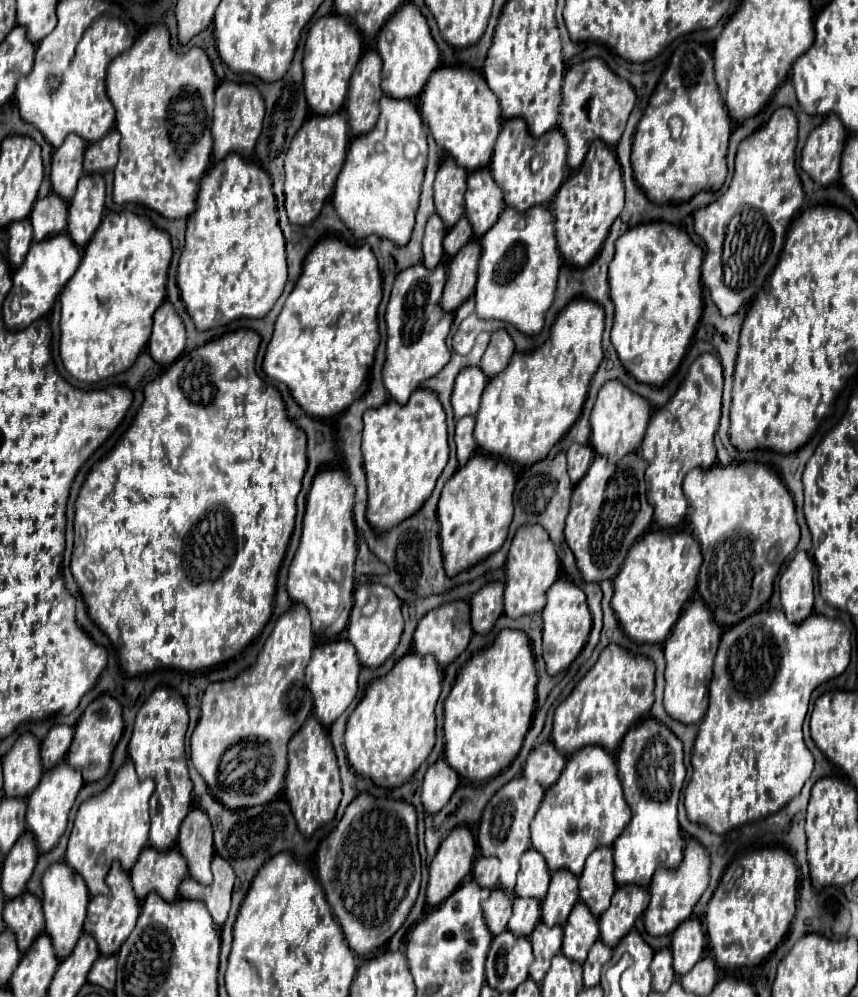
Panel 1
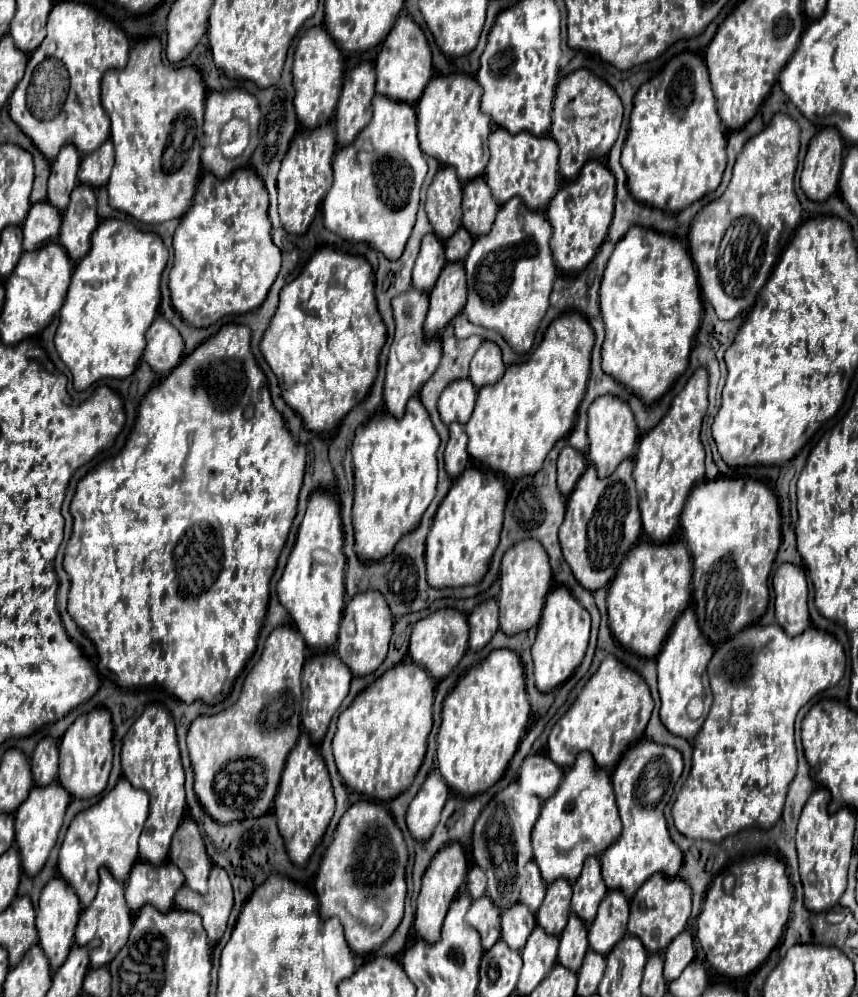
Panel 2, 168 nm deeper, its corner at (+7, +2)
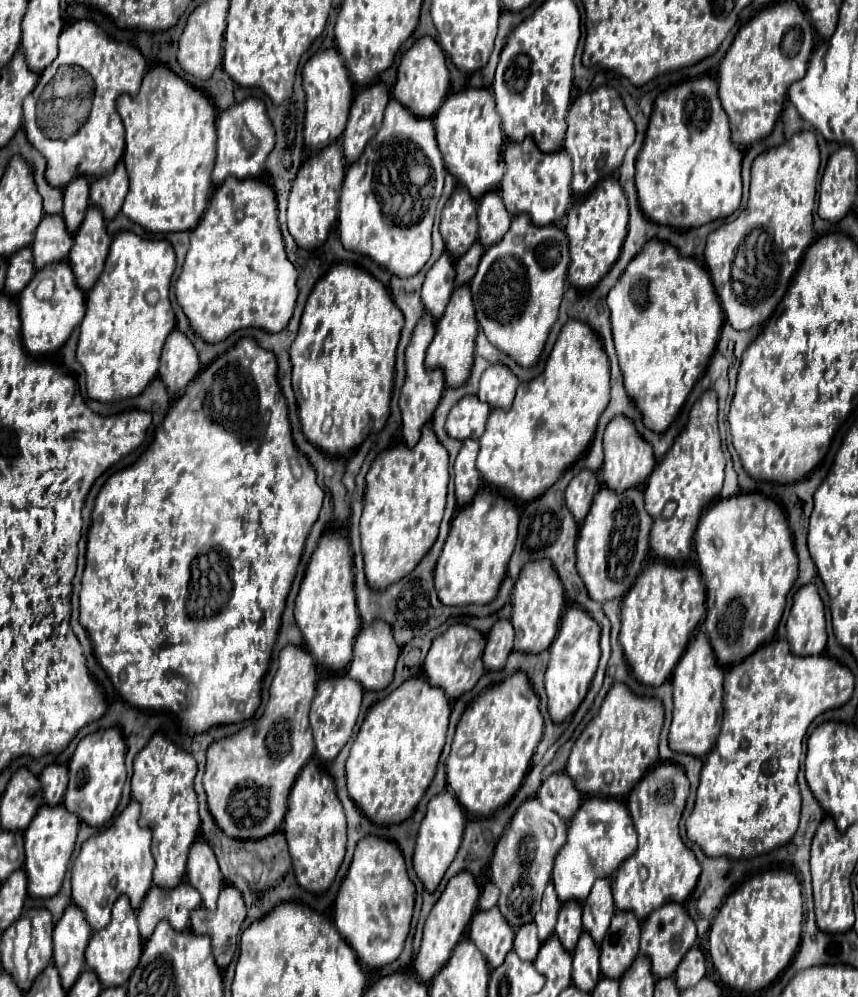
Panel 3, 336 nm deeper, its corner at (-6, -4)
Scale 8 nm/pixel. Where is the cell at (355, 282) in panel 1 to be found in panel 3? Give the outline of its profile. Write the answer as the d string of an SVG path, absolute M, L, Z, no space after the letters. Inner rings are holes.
M336 264L326 276L322 276L314 284L304 306L298 336L288 350L292 362L292 388L298 402L298 416L308 442L320 446L330 454L344 454L360 446L360 442L368 434L380 432L384 428L390 414L396 346L402 326L404 316L392 302L388 290L364 268Z

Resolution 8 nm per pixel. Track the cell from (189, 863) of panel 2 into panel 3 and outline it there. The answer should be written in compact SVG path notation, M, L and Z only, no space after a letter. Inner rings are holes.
M196 840L192 844L186 878L192 886L196 886L196 890L200 890L202 906L208 910L216 910L216 900L224 886L224 878L208 842Z

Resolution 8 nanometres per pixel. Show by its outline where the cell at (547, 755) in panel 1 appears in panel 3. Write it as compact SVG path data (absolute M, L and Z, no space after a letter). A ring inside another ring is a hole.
M560 772L542 782L536 798L544 808L554 810L564 820L570 820L580 806L582 794L572 786L572 780L564 772Z

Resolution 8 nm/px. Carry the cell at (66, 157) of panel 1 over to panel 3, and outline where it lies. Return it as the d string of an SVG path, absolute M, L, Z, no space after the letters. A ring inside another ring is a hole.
M78 176L74 178L66 188L64 188L64 222L68 232L76 232L86 208L88 208L88 188L90 188L90 180L86 176Z

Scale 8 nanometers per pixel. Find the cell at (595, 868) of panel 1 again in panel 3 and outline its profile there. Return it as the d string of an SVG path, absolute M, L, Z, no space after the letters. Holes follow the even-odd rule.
M600 878L594 882L590 896L582 904L584 930L590 932L590 936L594 938L596 944L602 942L614 912L616 912L616 908L614 908L614 900L612 900L610 878Z

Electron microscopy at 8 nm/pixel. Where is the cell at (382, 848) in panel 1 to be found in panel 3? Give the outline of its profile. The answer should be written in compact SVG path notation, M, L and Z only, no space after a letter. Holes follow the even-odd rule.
M372 834L362 838L334 902L336 930L340 930L356 950L360 962L370 968L382 968L400 956L410 930L414 896L416 890L408 878L406 862L398 844ZM382 920L386 924L380 924Z

